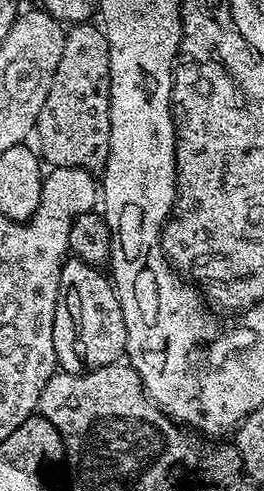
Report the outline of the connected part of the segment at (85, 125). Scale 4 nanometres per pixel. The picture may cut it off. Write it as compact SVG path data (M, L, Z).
M85 22L82 24L73 24L65 31L64 45L62 46L62 59L58 62L58 70L54 74L54 78L50 82L50 94L46 94L46 102L42 102L42 110L36 119L34 129L35 139L40 139L38 143L38 152L45 161L49 160L52 168L87 168L89 170L103 169L108 151L110 150L110 86L112 79L110 78L110 50L108 43L104 37L103 31L95 23Z

